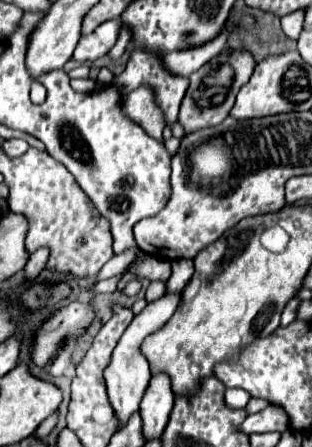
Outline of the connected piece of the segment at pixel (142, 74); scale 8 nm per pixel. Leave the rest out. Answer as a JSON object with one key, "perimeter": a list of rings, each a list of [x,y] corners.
{"perimeter":[[[135,50],[125,72],[113,78],[113,84],[121,92],[133,92],[139,86],[149,86],[153,90],[155,104],[163,110],[165,124],[173,126],[177,122],[179,106],[189,86],[189,80],[171,76],[163,68],[161,58],[151,58],[151,54],[143,54],[143,50]]]}

